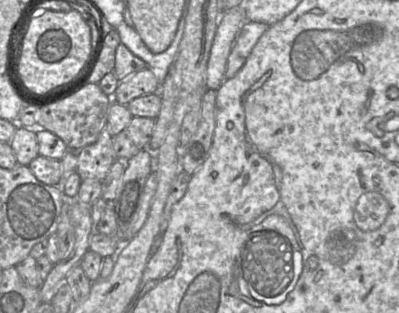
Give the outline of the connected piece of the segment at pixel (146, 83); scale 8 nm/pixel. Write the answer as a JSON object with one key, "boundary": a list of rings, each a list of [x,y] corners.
{"boundary":[[[146,67],[127,79],[119,81],[112,95],[112,101],[127,105],[130,101],[140,96],[159,93],[160,85],[153,72]]]}

